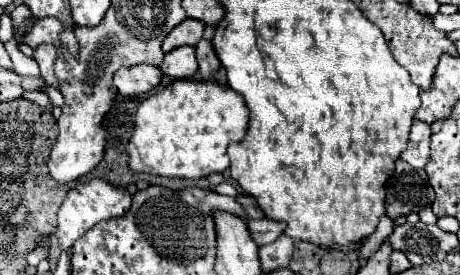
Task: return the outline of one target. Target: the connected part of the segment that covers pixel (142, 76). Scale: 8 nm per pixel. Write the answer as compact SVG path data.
M135 65L119 69L113 79L113 89L119 95L143 95L161 83L161 69L151 65Z

